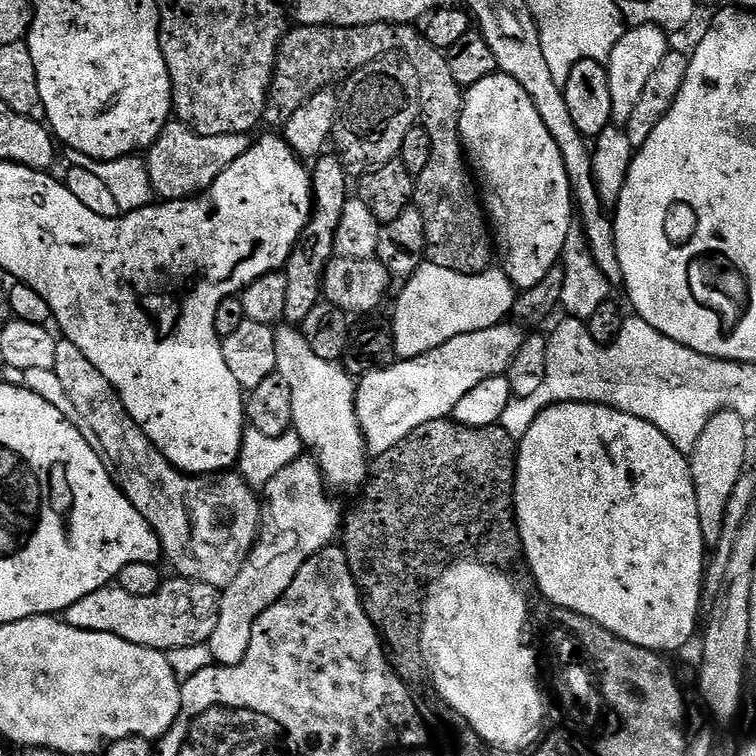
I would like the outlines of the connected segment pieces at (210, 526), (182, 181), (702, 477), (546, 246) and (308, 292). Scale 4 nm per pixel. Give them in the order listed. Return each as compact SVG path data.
M63 338L57 339L52 371L58 374L58 379L62 382L62 390L66 390L66 398L74 402L74 410L82 414L84 428L94 437L103 459L113 469L120 468L118 480L124 489L124 497L156 531L156 536L160 539L163 559L169 560L185 580L197 580L221 590L228 588L230 582L238 578L260 534L262 500L257 489L251 488L239 474L189 476L187 472L179 472L162 455L158 446L154 446L154 442L146 438L146 434L137 426L134 418L130 418L126 406L122 406L114 386L110 386L110 382L106 382L106 378L98 374L98 369L88 361L86 354L82 354L82 350L78 350L78 346L74 346L74 342Z
M170 122L162 134L155 140L151 148L146 152L146 163L152 191L161 201L166 200L190 200L208 191L208 187L218 179L221 174L250 147L248 136L200 136L197 132L191 132L186 125L179 122Z
M719 412L706 424L702 438L698 438L690 454L688 465L694 482L694 498L698 502L698 526L702 526L705 545L715 546L720 543L730 494L734 494L734 486L738 486L749 467L748 428L749 425L738 414Z
M503 74L482 78L482 82L474 82L474 86L465 91L460 141L464 143L464 151L475 179L482 182L478 191L494 237L499 271L510 278L513 288L517 290L538 286L538 282L542 282L542 278L546 278L546 274L550 274L550 270L561 263L560 255L572 232L572 220L574 224L572 187L558 144L554 138L550 138L550 130L546 130L546 124L539 117L538 110L534 110L526 90Z
M325 154L311 165L312 178L312 217L300 235L300 241L282 269L286 278L286 310L284 320L289 325L303 325L304 319L314 310L314 306L322 303L324 291L324 275L326 266L336 255L336 235L342 223L342 212L346 210L346 202L350 199L348 184L350 177L344 173L339 156Z

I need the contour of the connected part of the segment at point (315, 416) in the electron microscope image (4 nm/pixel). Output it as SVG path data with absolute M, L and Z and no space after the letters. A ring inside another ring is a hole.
M280 326L275 329L275 334L276 371L286 378L290 398L294 401L293 429L300 435L305 449L311 452L312 448L311 455L329 489L359 489L368 479L370 453L358 422L353 377L339 363L318 358L318 354L310 350L310 342L306 342L303 331L292 326Z

